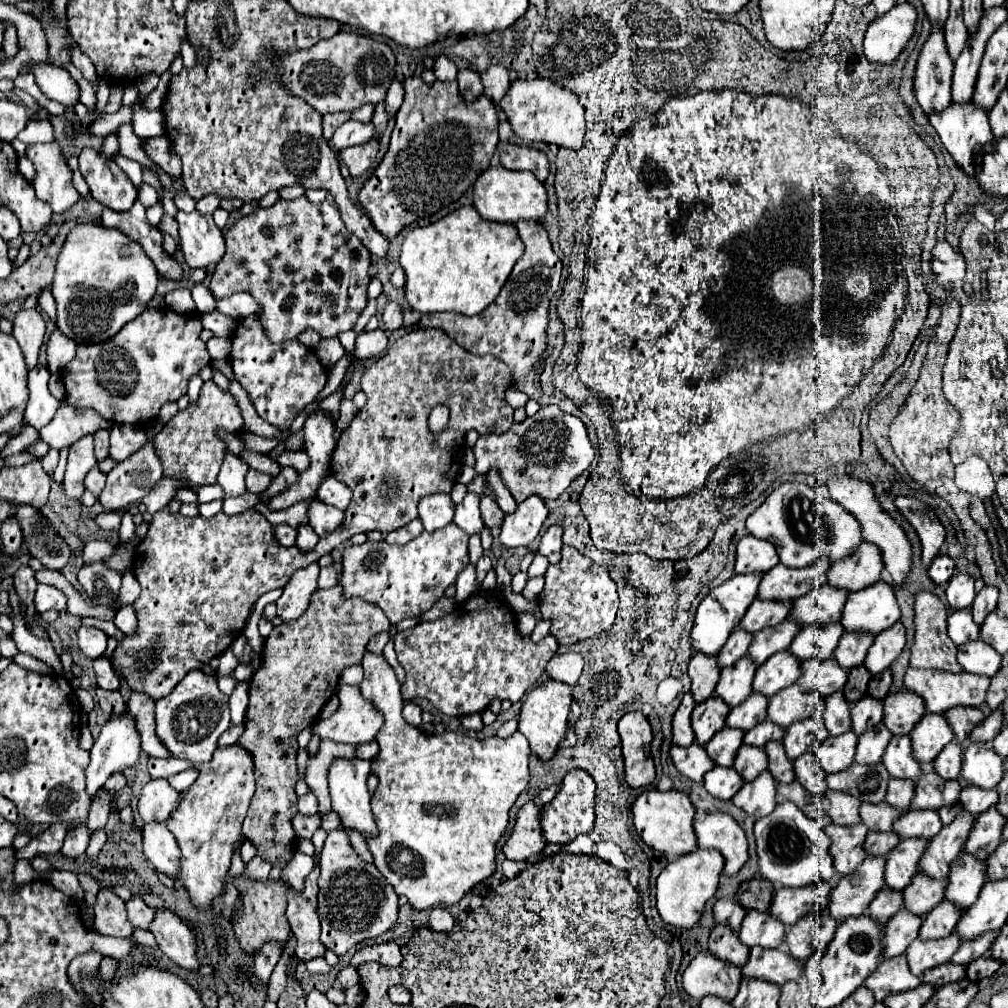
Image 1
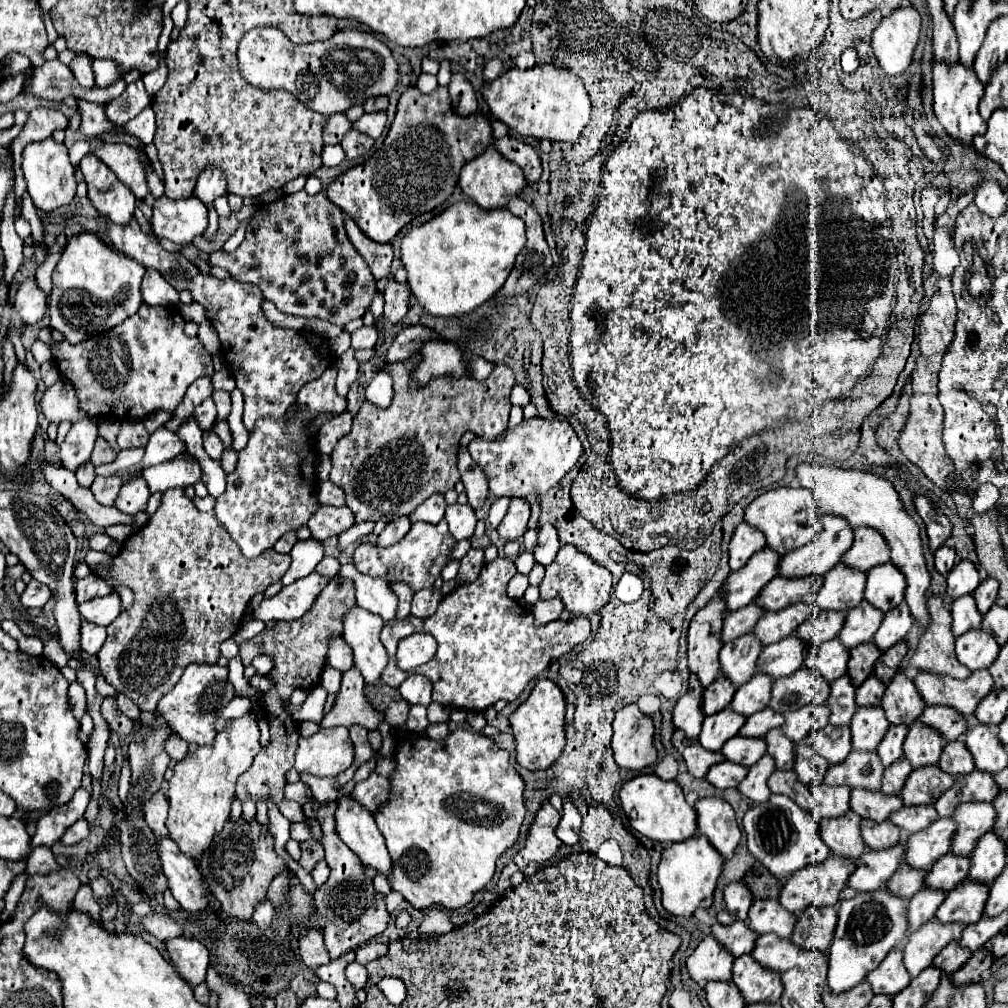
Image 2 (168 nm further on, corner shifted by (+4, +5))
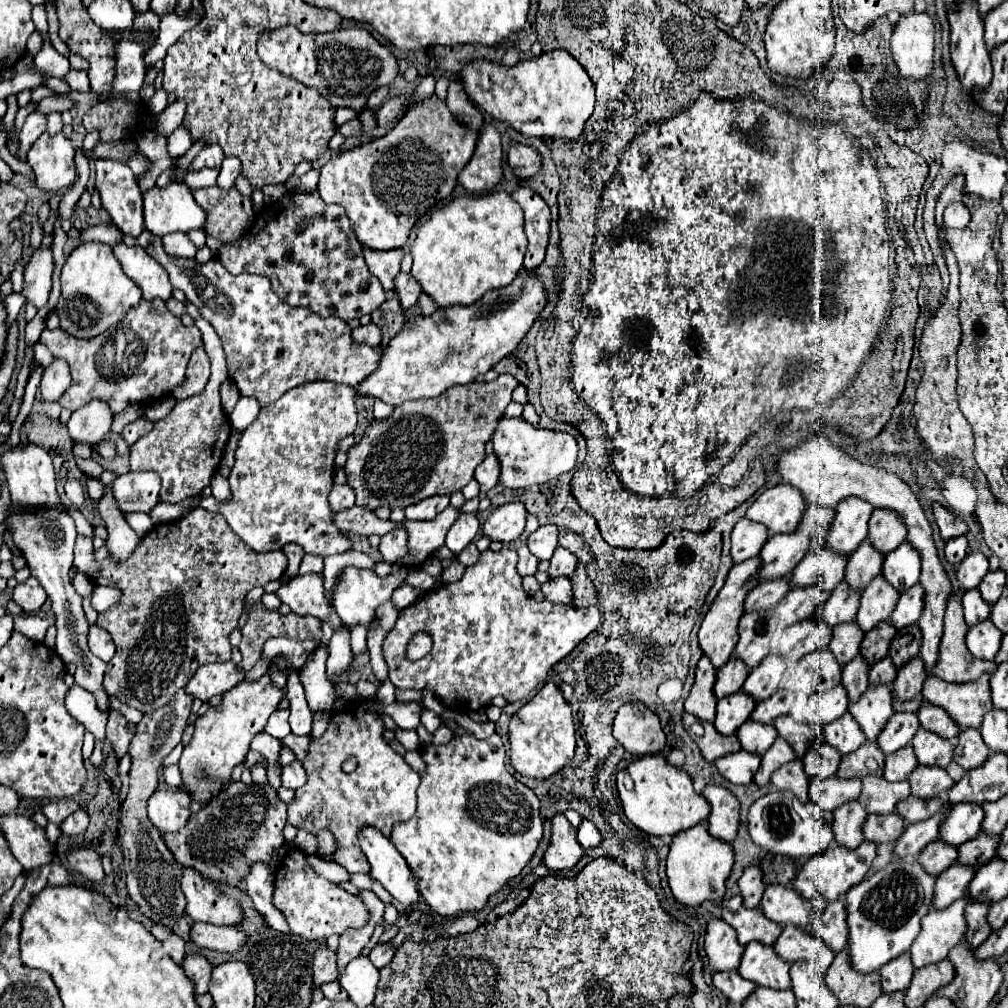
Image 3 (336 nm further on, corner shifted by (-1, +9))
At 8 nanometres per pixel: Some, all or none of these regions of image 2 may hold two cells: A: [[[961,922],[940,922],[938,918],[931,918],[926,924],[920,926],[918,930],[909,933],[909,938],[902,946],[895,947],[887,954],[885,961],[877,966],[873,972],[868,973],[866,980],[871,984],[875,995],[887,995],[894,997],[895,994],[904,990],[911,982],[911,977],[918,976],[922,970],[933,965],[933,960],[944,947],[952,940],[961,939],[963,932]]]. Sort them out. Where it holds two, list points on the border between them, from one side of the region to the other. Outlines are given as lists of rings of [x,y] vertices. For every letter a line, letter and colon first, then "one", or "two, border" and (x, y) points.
A: two, border (902, 946), (903, 966), (911, 976)

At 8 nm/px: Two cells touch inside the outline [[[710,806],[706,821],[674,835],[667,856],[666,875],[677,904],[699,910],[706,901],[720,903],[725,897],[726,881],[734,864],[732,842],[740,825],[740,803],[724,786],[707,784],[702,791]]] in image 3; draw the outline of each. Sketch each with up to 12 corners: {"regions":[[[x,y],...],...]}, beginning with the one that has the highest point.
{"regions":[[[724,786],[702,791],[710,806],[708,834],[732,844],[740,803]],[[707,821],[674,835],[666,875],[677,904],[719,904],[732,844]]]}

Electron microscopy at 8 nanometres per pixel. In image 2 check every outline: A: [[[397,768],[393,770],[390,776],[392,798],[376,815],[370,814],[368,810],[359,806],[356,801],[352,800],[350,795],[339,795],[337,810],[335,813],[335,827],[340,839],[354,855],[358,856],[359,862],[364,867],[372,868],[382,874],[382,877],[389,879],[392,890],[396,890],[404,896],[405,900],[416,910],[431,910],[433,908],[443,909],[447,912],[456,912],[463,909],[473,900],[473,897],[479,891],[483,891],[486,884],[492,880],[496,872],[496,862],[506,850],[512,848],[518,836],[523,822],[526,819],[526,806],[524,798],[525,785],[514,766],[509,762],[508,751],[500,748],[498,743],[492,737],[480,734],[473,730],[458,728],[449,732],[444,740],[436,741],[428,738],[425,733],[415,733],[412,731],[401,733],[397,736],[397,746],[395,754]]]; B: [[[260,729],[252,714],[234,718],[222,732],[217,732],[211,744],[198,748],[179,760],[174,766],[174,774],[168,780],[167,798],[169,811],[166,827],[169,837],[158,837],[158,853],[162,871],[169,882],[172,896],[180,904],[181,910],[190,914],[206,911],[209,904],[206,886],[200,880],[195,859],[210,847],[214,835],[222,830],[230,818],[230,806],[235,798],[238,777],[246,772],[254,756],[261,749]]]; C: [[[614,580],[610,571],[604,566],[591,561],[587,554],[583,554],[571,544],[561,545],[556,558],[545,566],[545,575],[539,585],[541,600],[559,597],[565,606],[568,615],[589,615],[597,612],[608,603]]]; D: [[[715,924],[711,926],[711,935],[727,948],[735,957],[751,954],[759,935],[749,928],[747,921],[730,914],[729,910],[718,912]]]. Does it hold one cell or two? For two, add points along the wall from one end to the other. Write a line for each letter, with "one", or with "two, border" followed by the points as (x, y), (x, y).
A: two, border (373, 815), (376, 827), (384, 838), (389, 854), (389, 878)
B: two, border (169, 836), (184, 854), (194, 859)
C: one
D: one

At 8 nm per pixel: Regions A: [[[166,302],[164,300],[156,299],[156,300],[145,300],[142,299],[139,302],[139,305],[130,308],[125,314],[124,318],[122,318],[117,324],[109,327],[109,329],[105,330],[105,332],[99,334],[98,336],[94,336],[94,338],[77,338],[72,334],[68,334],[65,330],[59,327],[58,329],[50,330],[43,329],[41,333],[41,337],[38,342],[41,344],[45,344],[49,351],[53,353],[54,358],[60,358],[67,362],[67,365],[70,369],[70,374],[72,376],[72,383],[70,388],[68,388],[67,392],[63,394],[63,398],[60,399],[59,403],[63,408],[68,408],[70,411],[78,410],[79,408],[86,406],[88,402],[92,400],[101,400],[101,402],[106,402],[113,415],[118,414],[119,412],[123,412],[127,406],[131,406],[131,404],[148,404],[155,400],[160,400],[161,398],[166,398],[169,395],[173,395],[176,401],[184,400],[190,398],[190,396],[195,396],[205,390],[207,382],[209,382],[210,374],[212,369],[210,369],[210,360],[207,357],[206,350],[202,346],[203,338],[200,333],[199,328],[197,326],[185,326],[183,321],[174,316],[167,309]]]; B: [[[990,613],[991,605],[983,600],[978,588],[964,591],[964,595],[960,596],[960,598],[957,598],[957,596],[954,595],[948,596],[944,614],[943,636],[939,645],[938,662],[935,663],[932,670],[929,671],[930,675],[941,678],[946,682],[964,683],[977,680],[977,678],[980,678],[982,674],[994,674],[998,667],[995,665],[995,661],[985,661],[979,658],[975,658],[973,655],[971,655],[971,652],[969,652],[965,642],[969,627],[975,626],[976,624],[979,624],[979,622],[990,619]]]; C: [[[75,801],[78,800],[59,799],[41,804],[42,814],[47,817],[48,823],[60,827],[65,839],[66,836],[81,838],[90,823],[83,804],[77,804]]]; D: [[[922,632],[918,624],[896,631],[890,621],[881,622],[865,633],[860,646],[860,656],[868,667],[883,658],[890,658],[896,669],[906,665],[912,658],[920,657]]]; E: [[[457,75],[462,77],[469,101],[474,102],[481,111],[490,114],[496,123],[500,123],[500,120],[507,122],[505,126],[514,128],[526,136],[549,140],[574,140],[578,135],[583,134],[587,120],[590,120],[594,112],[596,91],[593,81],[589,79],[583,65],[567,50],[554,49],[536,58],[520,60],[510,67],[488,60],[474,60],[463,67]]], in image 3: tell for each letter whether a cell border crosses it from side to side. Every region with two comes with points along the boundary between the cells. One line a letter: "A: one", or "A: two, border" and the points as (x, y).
A: two, border (201, 344), (188, 359), (184, 378), (172, 391), (172, 394)
B: two, border (959, 598), (958, 600), (963, 609), (964, 621), (968, 627)
C: two, border (83, 807), (71, 813), (60, 824), (60, 827)
D: two, border (896, 631), (889, 641), (888, 656)
E: one

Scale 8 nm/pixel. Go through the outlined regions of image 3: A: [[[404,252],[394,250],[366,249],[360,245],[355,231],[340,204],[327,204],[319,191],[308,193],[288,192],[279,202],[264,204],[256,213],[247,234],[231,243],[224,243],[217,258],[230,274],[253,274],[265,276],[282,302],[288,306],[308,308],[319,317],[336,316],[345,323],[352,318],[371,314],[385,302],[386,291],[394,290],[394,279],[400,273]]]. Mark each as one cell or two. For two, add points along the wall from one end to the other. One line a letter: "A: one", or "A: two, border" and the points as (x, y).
A: two, border (365, 248), (363, 250), (364, 262), (385, 291)

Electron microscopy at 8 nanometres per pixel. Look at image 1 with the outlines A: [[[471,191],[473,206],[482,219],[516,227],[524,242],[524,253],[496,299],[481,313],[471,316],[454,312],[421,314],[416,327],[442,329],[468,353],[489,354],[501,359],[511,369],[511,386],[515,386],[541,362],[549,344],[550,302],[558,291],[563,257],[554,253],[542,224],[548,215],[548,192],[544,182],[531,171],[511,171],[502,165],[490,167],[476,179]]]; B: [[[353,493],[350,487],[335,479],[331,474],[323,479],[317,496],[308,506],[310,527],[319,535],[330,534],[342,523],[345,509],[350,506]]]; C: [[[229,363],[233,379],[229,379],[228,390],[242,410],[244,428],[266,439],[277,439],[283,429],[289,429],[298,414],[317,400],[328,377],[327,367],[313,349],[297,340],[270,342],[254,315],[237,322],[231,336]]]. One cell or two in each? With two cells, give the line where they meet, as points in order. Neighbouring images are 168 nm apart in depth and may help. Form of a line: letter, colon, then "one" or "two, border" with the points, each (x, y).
A: two, border (541, 223), (536, 221), (519, 221), (514, 225)
B: two, border (315, 497), (330, 504), (344, 511)
C: two, border (234, 377), (257, 413), (281, 430)

